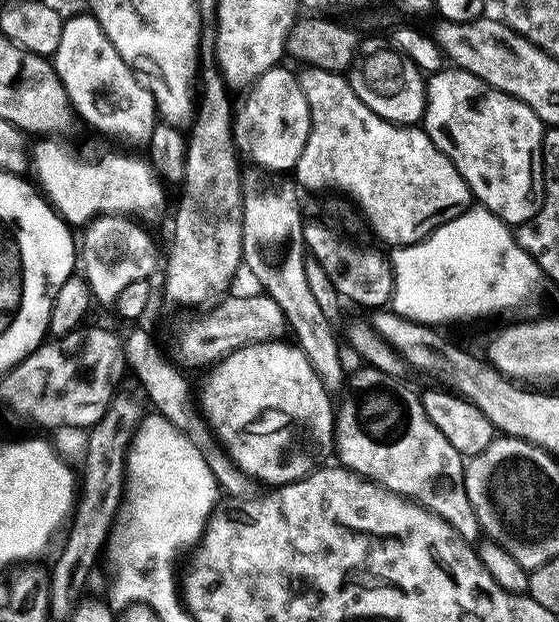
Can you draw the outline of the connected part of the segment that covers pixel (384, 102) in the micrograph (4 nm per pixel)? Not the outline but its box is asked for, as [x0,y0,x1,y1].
[348,45,426,125]

